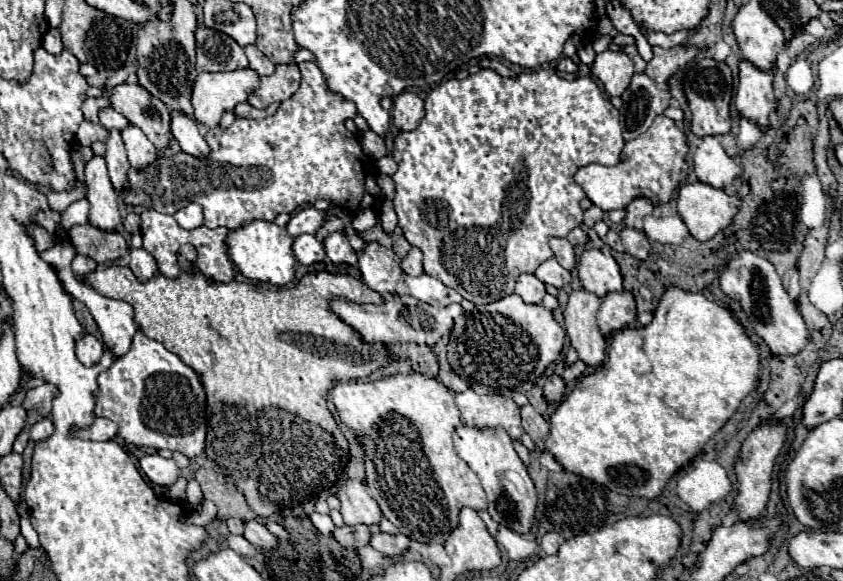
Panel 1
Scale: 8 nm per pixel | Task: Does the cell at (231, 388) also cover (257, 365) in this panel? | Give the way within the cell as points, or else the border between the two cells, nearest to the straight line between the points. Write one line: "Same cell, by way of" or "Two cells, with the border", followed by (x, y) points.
Same cell, by way of (249, 382)

